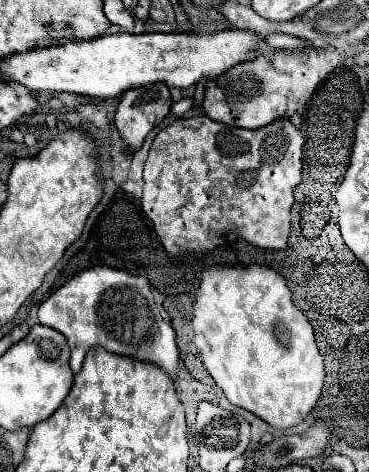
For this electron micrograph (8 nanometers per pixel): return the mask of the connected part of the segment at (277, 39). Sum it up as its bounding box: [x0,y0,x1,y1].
[263,33,307,49]

